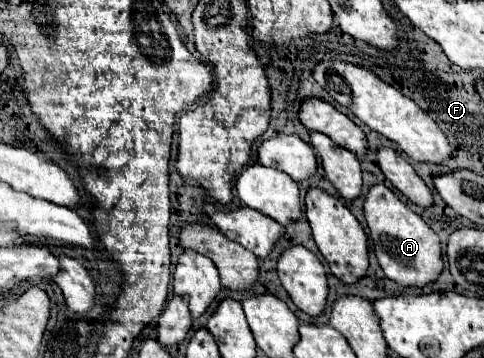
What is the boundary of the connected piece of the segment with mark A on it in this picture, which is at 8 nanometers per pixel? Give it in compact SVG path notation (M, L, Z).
M373 185L365 197L363 215L369 225L375 255L385 275L401 285L427 285L437 279L443 269L441 243L437 233L423 221L421 215L413 213L389 187Z

